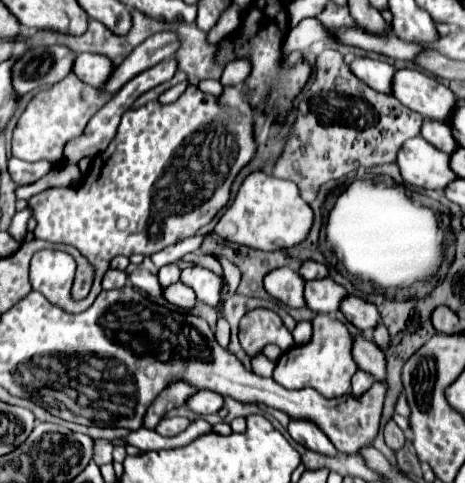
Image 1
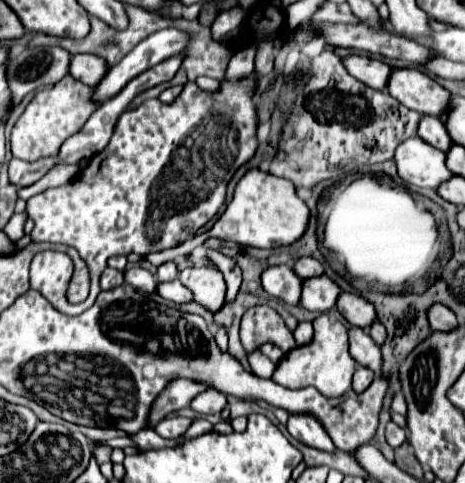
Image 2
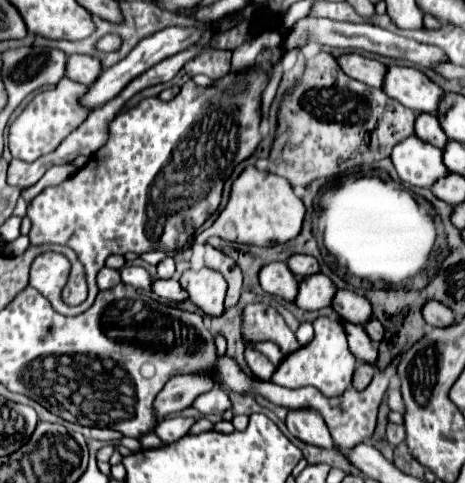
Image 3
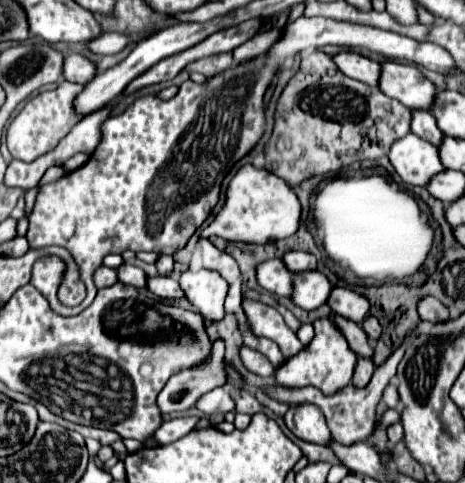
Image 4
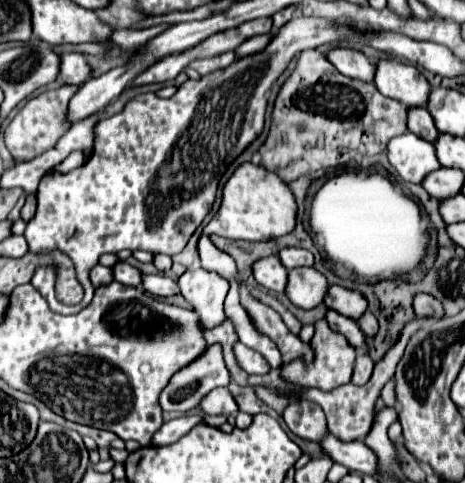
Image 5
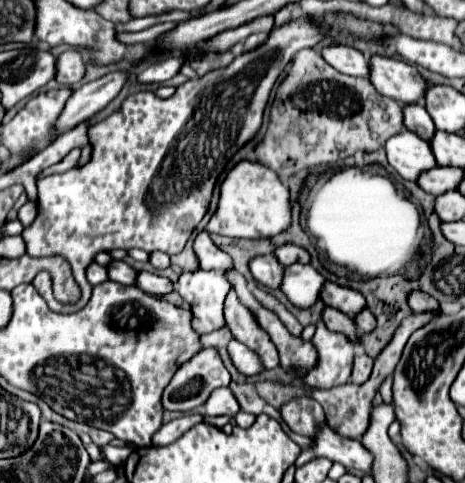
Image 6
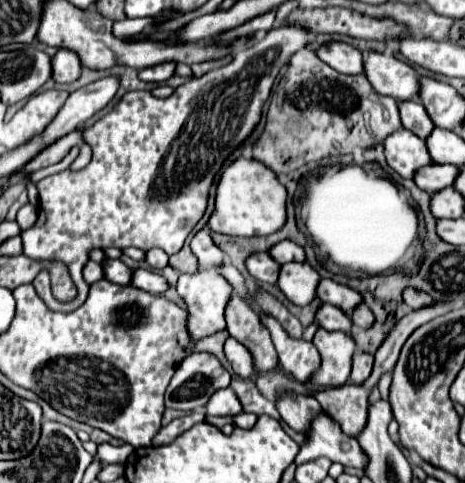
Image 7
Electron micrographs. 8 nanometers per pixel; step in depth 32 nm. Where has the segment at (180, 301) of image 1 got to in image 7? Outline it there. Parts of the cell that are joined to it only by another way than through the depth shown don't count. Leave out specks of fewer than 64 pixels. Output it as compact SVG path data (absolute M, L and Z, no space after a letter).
M136 268L136 270L132 270L130 286L146 290L146 292L152 292L152 294L162 294L168 288L168 282L160 274L156 274L152 270Z

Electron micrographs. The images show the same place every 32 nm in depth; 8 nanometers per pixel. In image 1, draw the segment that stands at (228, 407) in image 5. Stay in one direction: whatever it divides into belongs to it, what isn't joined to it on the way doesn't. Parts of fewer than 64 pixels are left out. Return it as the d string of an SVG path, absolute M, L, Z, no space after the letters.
M200 390L196 396L192 396L192 400L188 400L188 408L200 416L220 412L222 406L224 406L224 396L212 390Z

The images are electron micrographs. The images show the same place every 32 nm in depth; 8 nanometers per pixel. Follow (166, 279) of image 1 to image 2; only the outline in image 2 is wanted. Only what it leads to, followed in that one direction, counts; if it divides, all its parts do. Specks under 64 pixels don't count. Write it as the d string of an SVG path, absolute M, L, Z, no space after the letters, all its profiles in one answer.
M170 260L170 262L164 262L160 268L158 268L158 280L174 280L178 274L176 270L176 264Z

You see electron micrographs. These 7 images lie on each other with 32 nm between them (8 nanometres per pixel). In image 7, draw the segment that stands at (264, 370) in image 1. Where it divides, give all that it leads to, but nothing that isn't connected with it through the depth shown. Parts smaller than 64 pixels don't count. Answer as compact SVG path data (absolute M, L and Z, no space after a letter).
M228 338L224 342L224 354L236 376L240 376L240 378L252 376L252 358L248 356L246 348L240 342L236 342L234 338Z

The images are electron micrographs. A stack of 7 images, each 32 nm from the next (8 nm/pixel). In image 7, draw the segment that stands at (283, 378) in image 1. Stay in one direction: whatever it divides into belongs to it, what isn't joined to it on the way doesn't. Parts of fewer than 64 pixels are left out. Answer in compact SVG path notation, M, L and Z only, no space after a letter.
M318 328L314 334L314 346L322 356L322 366L316 376L312 376L312 384L334 384L340 386L350 378L352 354L356 352L354 338L348 332L328 332Z

